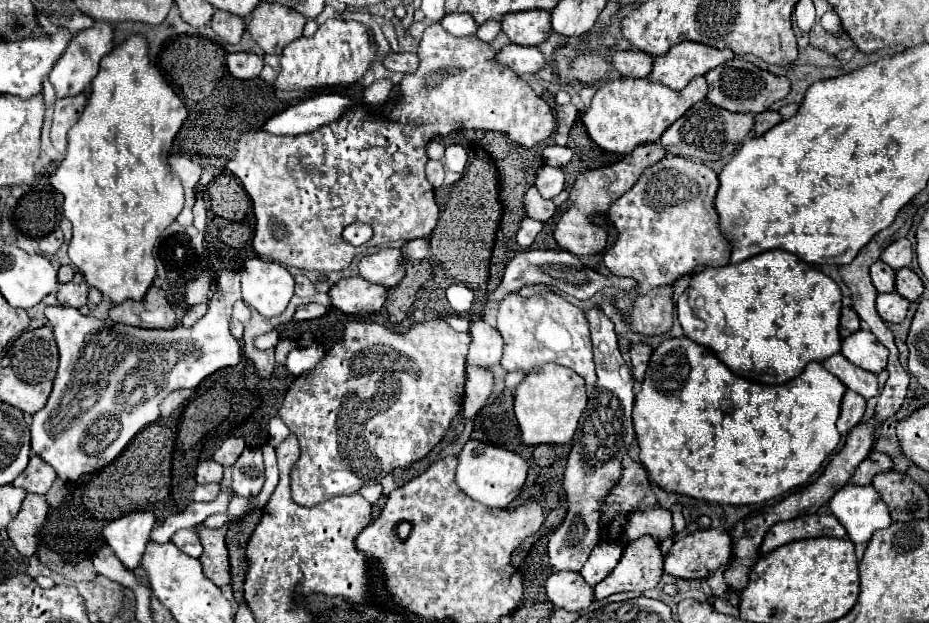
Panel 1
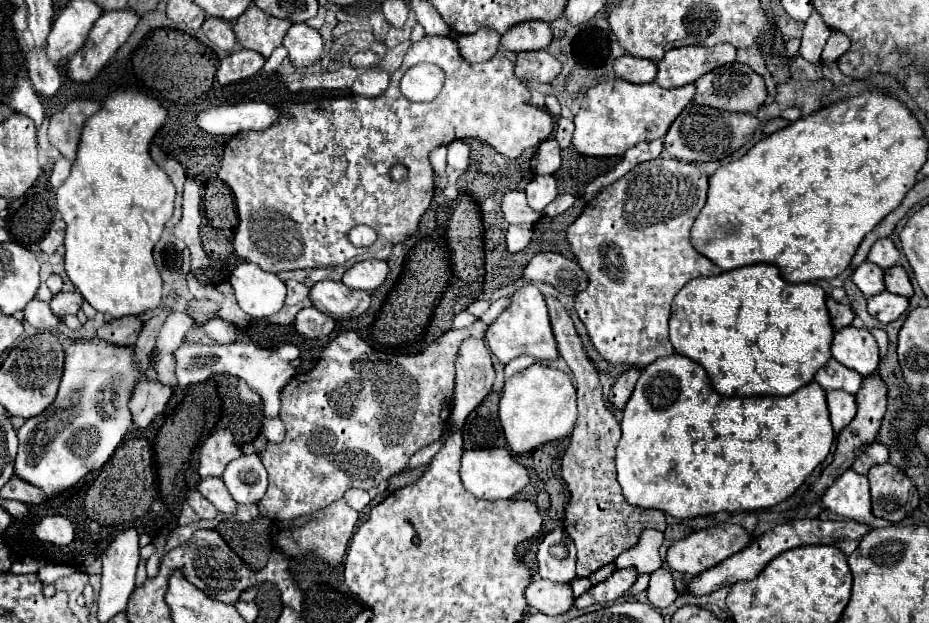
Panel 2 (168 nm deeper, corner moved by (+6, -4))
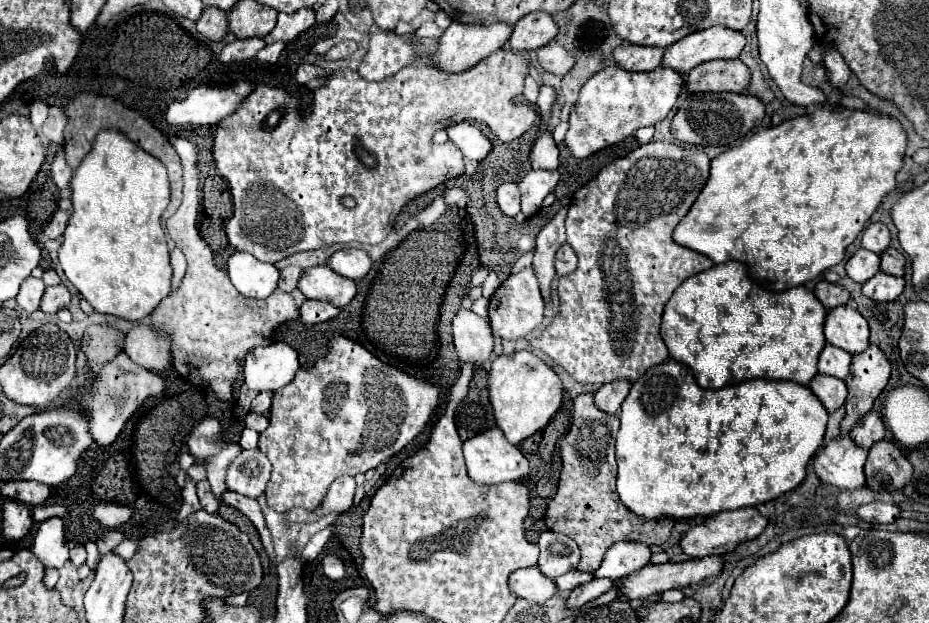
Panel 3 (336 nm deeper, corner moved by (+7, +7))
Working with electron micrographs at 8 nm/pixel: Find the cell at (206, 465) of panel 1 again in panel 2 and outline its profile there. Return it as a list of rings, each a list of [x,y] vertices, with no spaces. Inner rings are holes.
[[[208,477],[198,483],[198,491],[222,513],[234,515],[236,513],[236,501],[230,497],[226,485],[218,477]]]

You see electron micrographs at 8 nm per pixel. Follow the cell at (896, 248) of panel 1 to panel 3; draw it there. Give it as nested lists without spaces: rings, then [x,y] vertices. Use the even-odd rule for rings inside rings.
[[[873,222],[869,224],[865,230],[863,230],[863,236],[861,236],[861,246],[865,250],[871,250],[875,254],[881,254],[883,250],[889,248],[889,242],[891,242],[891,236],[889,236],[889,228],[881,222]]]

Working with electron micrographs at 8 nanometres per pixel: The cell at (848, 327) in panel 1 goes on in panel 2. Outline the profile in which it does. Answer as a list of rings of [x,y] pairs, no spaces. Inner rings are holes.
[[[832,297],[826,299],[826,305],[828,305],[828,311],[830,311],[830,319],[832,319],[832,327],[838,331],[846,325],[852,323],[854,319],[854,311],[848,303],[840,303],[840,301],[834,301]]]

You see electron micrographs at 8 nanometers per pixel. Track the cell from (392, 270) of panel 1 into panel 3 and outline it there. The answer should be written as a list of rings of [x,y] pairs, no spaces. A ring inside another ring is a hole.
[[[349,248],[349,250],[339,250],[335,252],[329,262],[329,268],[333,268],[337,274],[351,278],[351,280],[361,280],[373,266],[371,256],[365,250],[359,248]]]

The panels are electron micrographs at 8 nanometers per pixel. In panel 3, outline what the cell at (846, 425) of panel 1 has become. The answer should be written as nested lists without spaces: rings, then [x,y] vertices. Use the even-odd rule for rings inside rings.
[[[817,374],[817,376],[809,382],[809,388],[811,388],[813,394],[823,402],[823,406],[827,408],[827,412],[835,412],[837,408],[841,408],[841,406],[845,404],[847,386],[845,386],[845,382],[839,380],[839,378]]]

